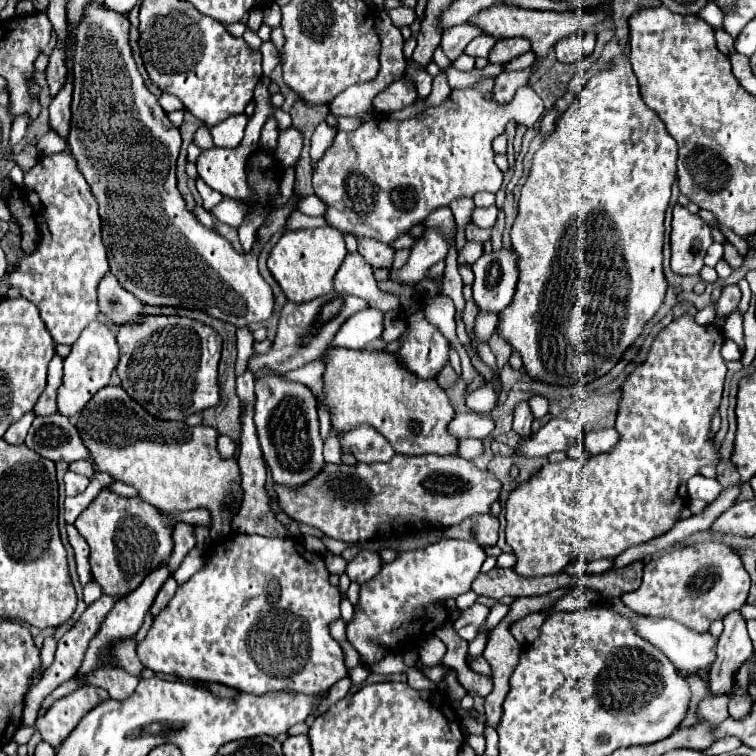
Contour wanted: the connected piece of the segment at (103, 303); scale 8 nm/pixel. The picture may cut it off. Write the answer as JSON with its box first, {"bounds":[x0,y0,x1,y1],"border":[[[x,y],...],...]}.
{"bounds":[98,273,142,325],"border":[[[108,273],[104,281],[100,281],[98,299],[100,299],[100,313],[104,313],[108,321],[116,325],[138,321],[138,317],[142,315],[142,309],[140,309],[142,303],[132,293],[122,289],[118,279],[112,273]]]}

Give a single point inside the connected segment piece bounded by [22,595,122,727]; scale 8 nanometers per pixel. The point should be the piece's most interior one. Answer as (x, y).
(72, 647)

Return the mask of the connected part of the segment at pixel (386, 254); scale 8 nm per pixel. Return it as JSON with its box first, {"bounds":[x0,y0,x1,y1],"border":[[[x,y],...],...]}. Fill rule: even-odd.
{"bounds":[358,239,394,269],"border":[[[358,239],[358,253],[374,267],[374,269],[392,269],[394,249],[386,243],[372,239]]]}

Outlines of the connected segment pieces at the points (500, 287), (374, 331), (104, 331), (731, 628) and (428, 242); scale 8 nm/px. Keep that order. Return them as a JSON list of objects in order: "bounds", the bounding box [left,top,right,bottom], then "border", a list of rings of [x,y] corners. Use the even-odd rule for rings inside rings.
[{"bounds":[474,251,518,313],"border":[[[514,251],[484,253],[474,265],[474,303],[478,313],[502,313],[514,295],[518,265]]]},{"bounds":[330,307,384,349],"border":[[[370,307],[348,317],[348,321],[340,327],[334,341],[330,343],[330,347],[362,349],[372,339],[380,337],[382,331],[384,331],[384,311]]]},{"bounds":[58,321,118,415],"border":[[[92,321],[88,329],[72,345],[70,355],[64,359],[64,379],[58,389],[58,413],[74,415],[92,399],[92,395],[110,383],[110,375],[118,365],[118,343],[114,329],[104,321]]]},{"bounds":[710,611,754,693],"border":[[[732,611],[724,617],[724,631],[718,639],[716,661],[710,669],[712,693],[728,693],[736,669],[754,653],[752,641],[746,631],[746,619],[740,611]]]},{"bounds":[390,231,448,285],"border":[[[426,231],[412,247],[410,259],[404,267],[390,273],[390,279],[398,285],[416,285],[426,279],[432,265],[442,261],[448,253],[448,243],[438,231]]]}]

